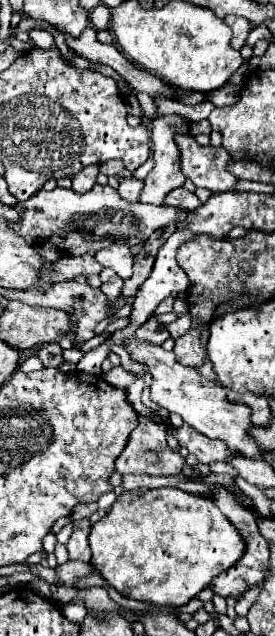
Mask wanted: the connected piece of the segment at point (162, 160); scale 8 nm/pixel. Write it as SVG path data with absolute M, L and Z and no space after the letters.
M158 115L152 119L152 159L154 159L154 169L148 173L148 177L144 179L144 189L140 195L142 203L152 203L152 205L162 205L164 197L168 191L180 187L186 177L180 171L180 153L178 153L178 145L174 143L174 137L182 133L182 135L190 135L190 121L180 117L180 115Z

